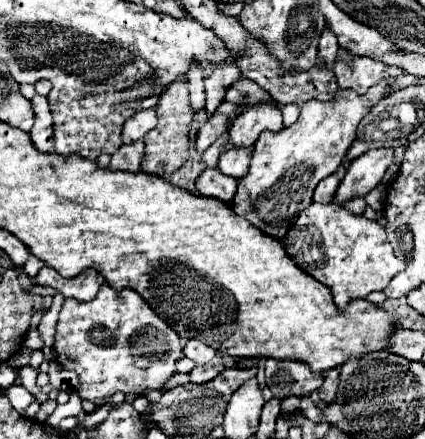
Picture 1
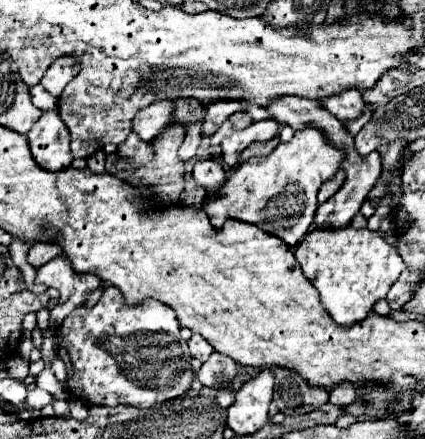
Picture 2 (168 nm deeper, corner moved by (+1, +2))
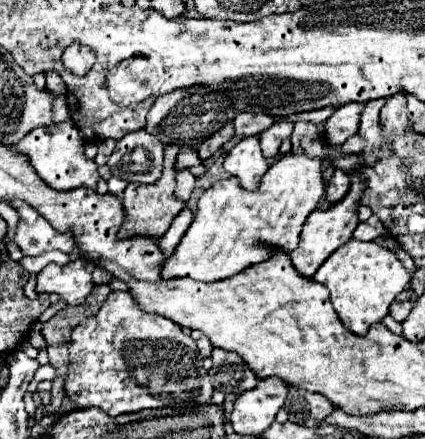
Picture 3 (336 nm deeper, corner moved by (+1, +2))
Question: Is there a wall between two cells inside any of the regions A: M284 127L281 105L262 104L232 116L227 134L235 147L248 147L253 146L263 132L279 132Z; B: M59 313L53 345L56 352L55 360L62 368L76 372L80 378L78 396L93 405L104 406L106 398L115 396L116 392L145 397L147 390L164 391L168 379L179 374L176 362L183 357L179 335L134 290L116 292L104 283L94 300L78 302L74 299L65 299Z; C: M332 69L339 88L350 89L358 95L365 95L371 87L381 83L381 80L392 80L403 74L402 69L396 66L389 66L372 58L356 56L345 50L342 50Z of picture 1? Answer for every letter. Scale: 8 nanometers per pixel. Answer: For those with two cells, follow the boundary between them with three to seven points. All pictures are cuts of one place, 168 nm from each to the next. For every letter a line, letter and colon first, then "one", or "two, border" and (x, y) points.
A: one
B: one
C: one

